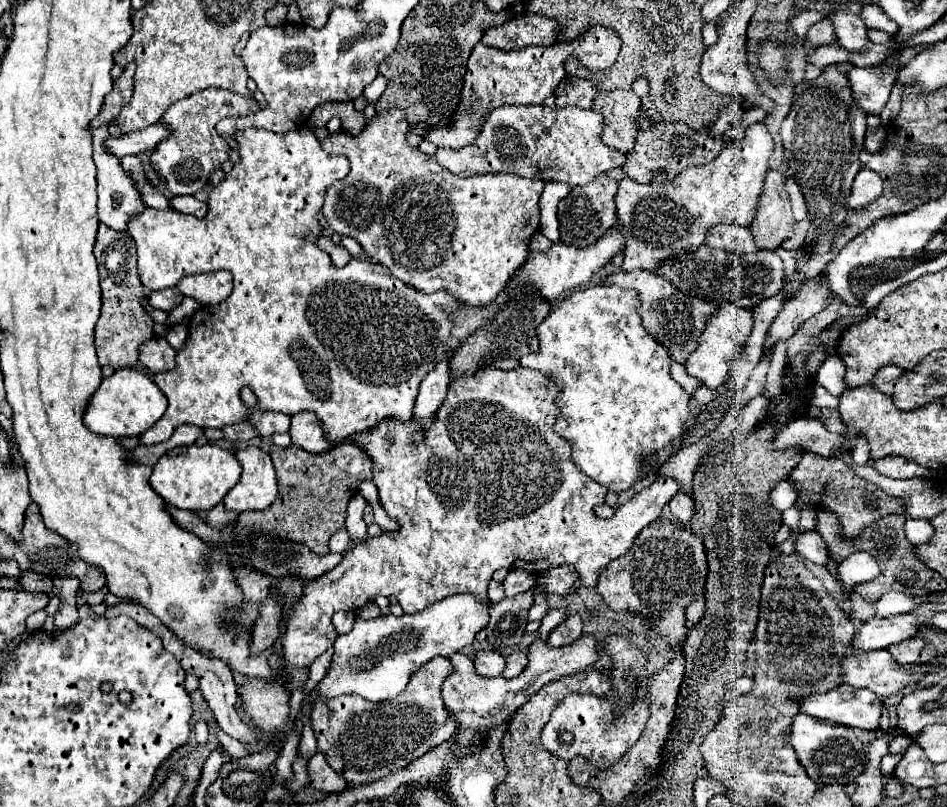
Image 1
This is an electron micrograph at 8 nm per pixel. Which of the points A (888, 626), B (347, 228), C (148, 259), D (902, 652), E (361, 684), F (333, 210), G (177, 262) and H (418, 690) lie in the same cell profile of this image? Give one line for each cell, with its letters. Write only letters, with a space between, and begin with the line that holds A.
A
B F
C G
D
E
H

